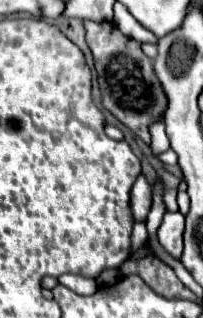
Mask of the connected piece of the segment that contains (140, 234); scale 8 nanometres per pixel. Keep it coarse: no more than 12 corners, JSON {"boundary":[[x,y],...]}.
{"boundary":[[146,224],[132,228],[132,252],[144,248],[148,240]]}

